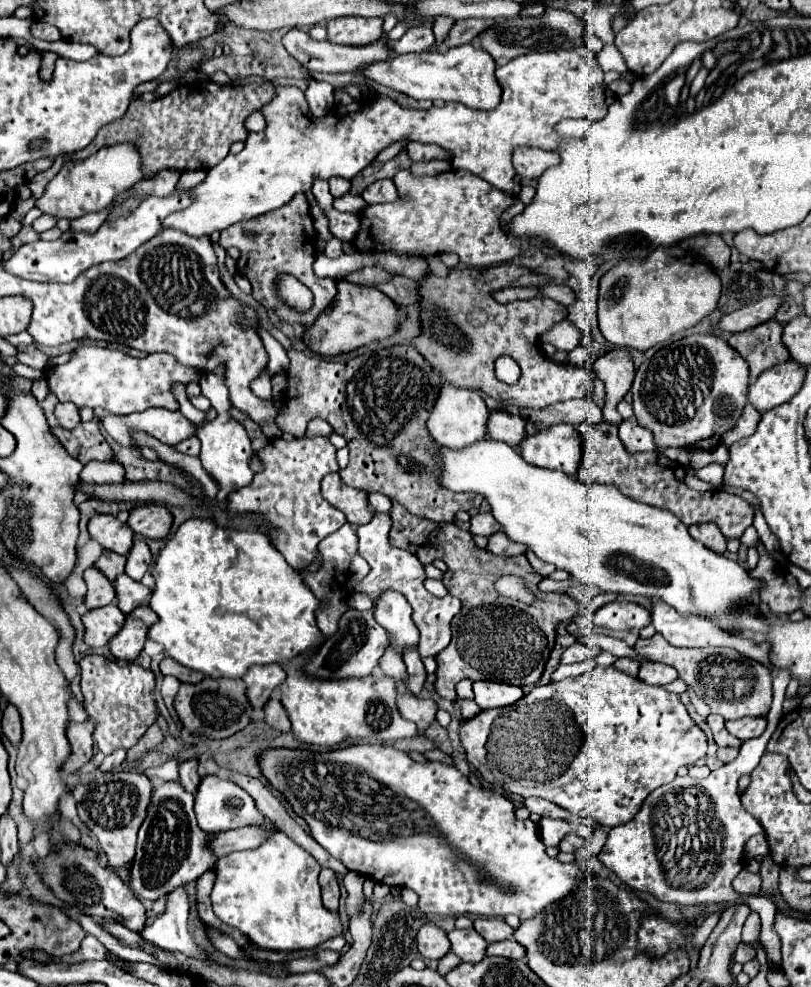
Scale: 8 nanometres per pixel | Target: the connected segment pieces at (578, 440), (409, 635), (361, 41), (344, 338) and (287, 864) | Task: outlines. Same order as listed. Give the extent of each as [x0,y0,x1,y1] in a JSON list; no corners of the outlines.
[[522,425,582,475],[374,591,418,655],[326,17,382,45],[304,281,406,355],[212,833,342,949]]

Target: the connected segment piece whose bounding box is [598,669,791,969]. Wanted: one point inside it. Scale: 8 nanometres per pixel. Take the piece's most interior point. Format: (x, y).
(685, 845)

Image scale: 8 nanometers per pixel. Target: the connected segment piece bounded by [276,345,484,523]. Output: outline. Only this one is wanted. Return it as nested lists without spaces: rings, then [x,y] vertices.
[[[396,345],[390,349],[358,355],[354,359],[348,359],[346,363],[308,357],[302,351],[288,349],[288,359],[290,367],[286,371],[288,389],[284,393],[284,411],[278,415],[276,423],[280,431],[290,433],[294,437],[302,437],[310,419],[320,417],[328,421],[334,433],[340,433],[350,447],[350,463],[346,469],[340,471],[340,477],[346,485],[366,493],[382,493],[392,501],[398,501],[412,515],[426,517],[438,523],[452,521],[456,511],[470,511],[472,507],[480,507],[480,503],[484,501],[482,495],[456,493],[446,491],[446,487],[438,487],[438,455],[434,455],[434,451],[438,451],[440,445],[434,443],[434,439],[430,439],[426,419],[434,409],[438,391],[442,389],[442,379],[434,373],[430,363],[426,363],[426,359],[422,359],[422,355],[414,347]]]

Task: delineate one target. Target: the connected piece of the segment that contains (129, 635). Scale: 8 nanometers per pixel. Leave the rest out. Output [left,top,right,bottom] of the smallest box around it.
[110,605,158,663]

